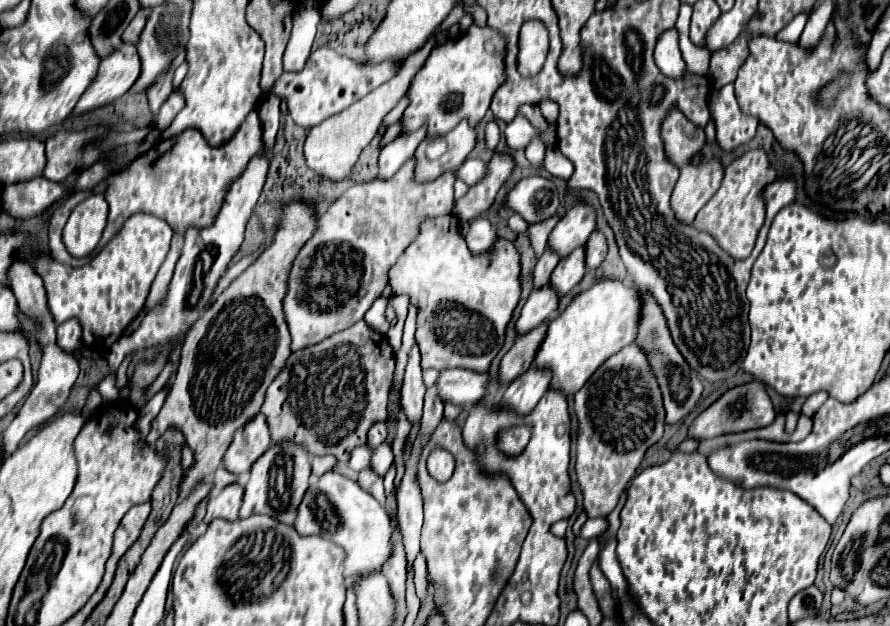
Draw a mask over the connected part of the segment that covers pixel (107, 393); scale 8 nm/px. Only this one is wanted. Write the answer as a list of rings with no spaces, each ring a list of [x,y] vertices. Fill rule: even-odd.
[[[114,375],[106,377],[106,379],[100,383],[98,391],[100,391],[100,395],[102,395],[104,401],[116,401],[116,399],[118,399],[118,393],[120,393],[120,389],[116,387],[116,377],[114,377]]]

